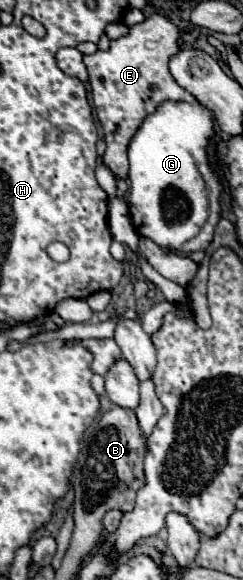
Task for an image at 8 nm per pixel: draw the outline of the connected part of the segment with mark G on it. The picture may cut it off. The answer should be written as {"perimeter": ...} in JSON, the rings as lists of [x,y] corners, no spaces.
{"perimeter":[[[168,100],[162,102],[156,112],[146,116],[146,120],[140,124],[138,132],[130,140],[130,216],[138,234],[156,242],[160,248],[182,250],[190,254],[206,250],[213,240],[220,220],[218,198],[222,192],[222,184],[207,158],[207,148],[212,136],[214,120],[208,108],[204,108],[198,100]]]}

